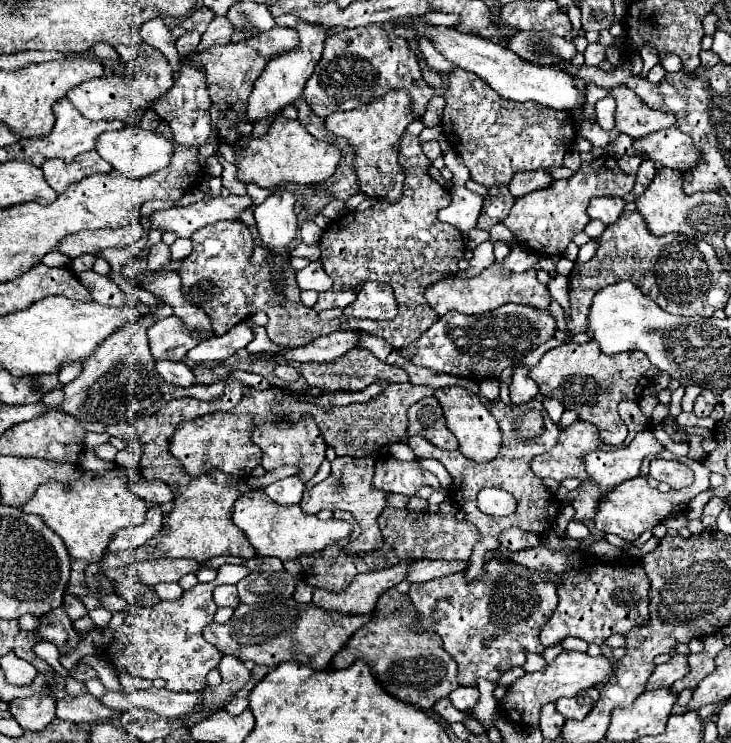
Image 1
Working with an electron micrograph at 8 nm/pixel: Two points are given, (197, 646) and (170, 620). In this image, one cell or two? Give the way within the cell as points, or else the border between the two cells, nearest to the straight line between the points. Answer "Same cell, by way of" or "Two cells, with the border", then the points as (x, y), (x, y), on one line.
Same cell, by way of (183, 646)

